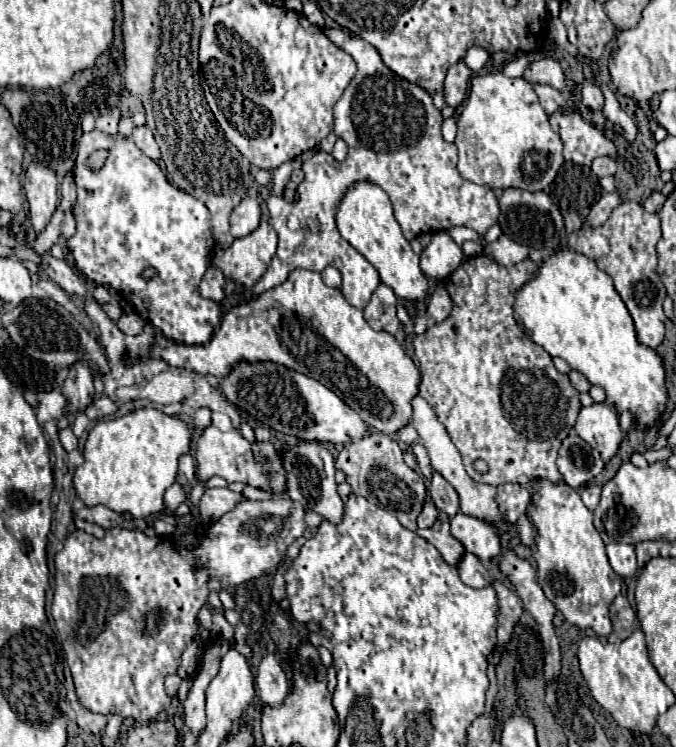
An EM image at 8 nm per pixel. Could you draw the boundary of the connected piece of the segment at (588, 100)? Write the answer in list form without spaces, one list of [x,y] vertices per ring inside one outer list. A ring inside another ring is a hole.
[[[584,79],[580,85],[580,93],[582,93],[582,103],[586,107],[590,107],[590,109],[602,109],[604,107],[604,95],[594,81]]]

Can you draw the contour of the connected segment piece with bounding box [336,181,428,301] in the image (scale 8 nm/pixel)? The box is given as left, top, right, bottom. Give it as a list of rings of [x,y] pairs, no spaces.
[[[370,181],[352,183],[336,205],[336,225],[340,235],[376,267],[380,281],[388,285],[400,299],[422,301],[426,297],[428,281],[420,269],[418,255],[402,235],[400,225],[392,213],[392,203],[384,189],[372,185]]]

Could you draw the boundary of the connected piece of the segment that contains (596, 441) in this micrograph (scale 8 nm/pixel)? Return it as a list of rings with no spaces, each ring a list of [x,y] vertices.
[[[594,403],[590,407],[582,407],[574,427],[588,445],[600,451],[604,463],[608,463],[616,455],[624,439],[624,433],[618,423],[618,411],[606,403]]]

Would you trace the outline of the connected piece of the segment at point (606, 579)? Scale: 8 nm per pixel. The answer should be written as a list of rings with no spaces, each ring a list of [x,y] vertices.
[[[536,479],[532,483],[532,503],[528,507],[530,523],[536,529],[536,571],[544,595],[562,611],[564,619],[580,629],[594,629],[596,635],[610,635],[608,605],[622,591],[622,579],[608,563],[604,541],[592,525],[594,513],[582,503],[576,489],[566,483]]]

